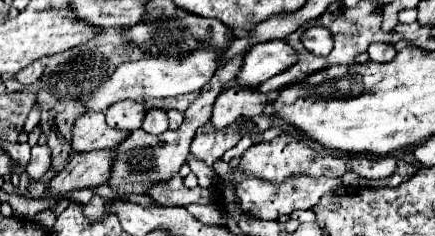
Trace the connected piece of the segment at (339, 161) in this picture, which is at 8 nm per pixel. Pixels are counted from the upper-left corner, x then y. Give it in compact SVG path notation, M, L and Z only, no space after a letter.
M283 133L271 141L259 143L249 147L243 155L241 155L241 163L239 169L243 175L257 175L263 177L271 183L281 183L285 177L289 177L289 173L293 171L301 171L309 177L343 177L345 173L353 171L359 177L367 177L367 179L385 179L391 177L393 171L397 167L397 159L395 157L367 157L367 155L347 155L347 153L337 153L337 151L327 151L325 147L317 147L313 149L311 145L307 145L307 139L303 139L303 135L297 133Z

